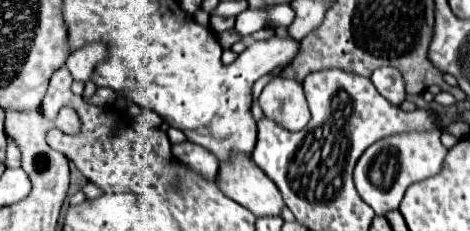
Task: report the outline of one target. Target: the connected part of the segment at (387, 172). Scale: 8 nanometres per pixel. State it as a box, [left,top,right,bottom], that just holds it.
[355,127,447,215]

